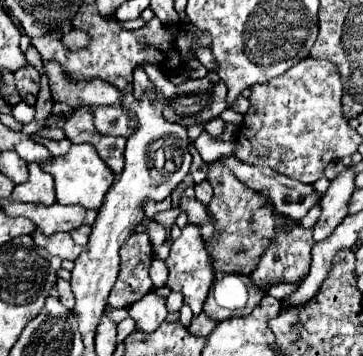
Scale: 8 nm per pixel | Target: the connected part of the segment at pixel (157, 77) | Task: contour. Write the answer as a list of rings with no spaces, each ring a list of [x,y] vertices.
[[[145,62],[143,70],[147,72],[153,86],[165,96],[165,120],[169,120],[169,122],[177,122],[181,126],[193,126],[193,124],[209,122],[211,118],[217,118],[227,108],[227,94],[223,92],[223,82],[213,72],[209,72],[201,80],[187,80],[185,84],[175,86],[169,82],[167,76],[163,76],[163,72],[157,64]]]

